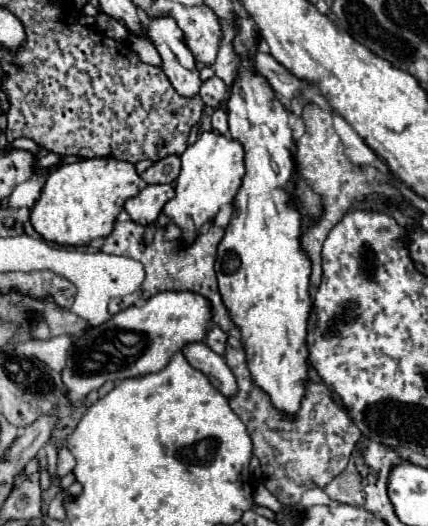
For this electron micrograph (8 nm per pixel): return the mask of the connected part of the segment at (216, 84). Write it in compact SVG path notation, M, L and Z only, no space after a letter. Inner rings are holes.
M213 76L207 82L203 82L199 96L201 96L205 106L219 108L225 102L225 98L227 98L227 86L225 86L225 82L221 78Z

